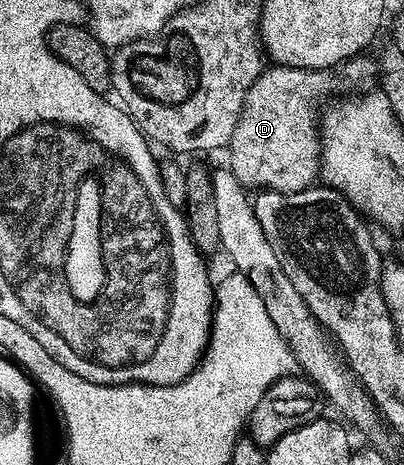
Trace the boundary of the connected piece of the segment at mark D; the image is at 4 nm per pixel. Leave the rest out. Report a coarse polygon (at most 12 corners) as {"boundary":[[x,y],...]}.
{"boundary":[[267,67],[228,167],[247,189],[319,179],[330,70]]}

